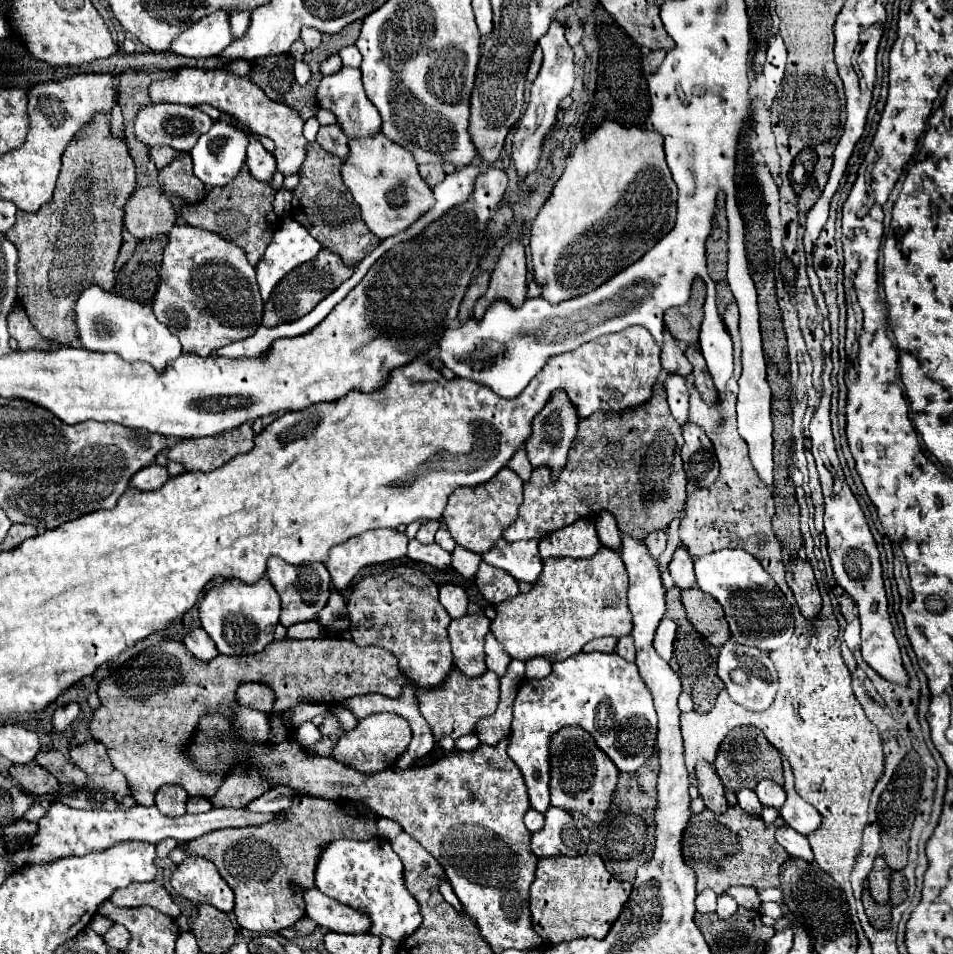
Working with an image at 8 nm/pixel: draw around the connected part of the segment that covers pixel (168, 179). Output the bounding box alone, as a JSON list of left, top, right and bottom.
[159,153,207,203]

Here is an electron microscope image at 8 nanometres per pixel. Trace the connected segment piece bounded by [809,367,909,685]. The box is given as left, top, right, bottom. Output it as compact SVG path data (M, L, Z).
M825 367L823 373L823 393L821 393L821 403L815 409L815 415L811 419L809 431L811 431L811 443L813 443L813 457L817 463L817 469L823 473L829 473L827 477L821 477L821 487L823 487L823 497L825 497L825 537L827 537L827 551L831 557L831 567L833 567L833 577L835 581L855 599L859 619L861 619L861 655L863 661L877 671L881 677L893 683L907 683L907 673L903 669L901 653L897 639L893 635L893 625L889 617L887 593L883 587L883 571L881 571L881 561L879 561L879 551L877 543L869 531L865 513L855 499L853 491L845 483L845 475L841 469L841 463L837 459L835 443L833 443L833 433L831 433L831 417L829 417L829 407L831 407L831 367Z

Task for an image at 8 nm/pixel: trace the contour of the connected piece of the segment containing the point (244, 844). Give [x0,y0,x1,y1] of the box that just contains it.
[189,797,377,933]

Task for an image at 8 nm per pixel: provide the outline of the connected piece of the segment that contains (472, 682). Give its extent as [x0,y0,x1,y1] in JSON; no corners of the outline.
[415,669,499,743]

